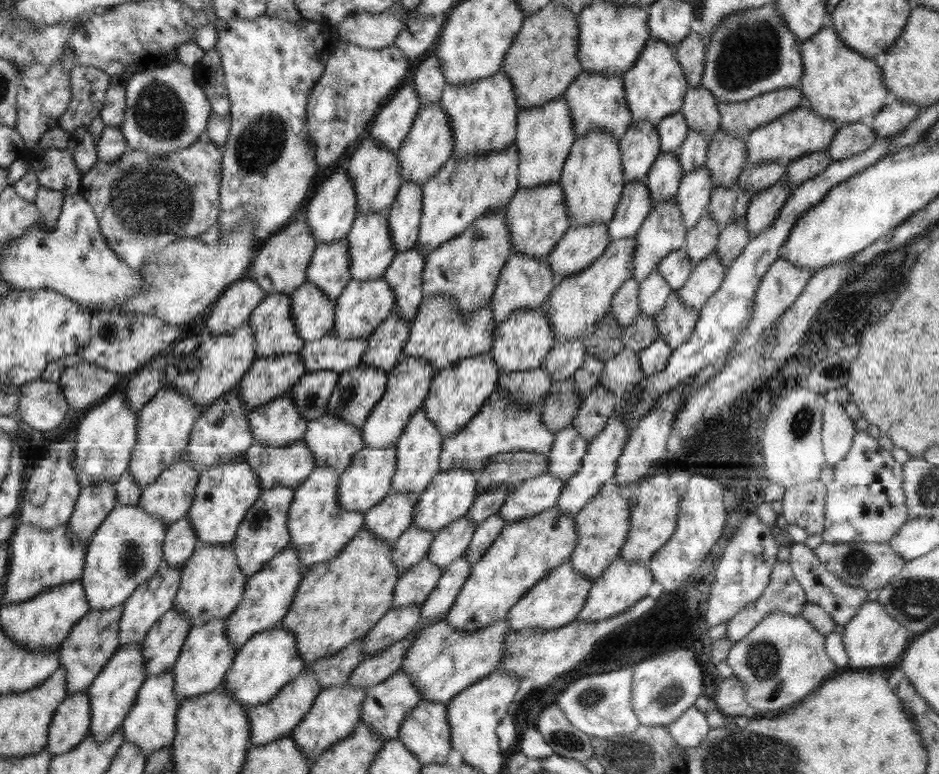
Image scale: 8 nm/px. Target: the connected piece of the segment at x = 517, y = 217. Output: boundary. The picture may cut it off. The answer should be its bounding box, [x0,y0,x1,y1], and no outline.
[505,182,571,258]

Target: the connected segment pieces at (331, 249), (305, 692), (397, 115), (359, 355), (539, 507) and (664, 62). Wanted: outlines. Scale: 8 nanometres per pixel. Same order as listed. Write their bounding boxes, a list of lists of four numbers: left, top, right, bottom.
[[306,238,350,300],[247,667,322,746],[369,85,421,152],[300,331,367,374],[498,472,564,523],[623,37,689,126]]

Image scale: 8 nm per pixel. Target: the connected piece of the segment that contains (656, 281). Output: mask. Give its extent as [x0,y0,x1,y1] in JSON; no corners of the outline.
[638,265,673,316]

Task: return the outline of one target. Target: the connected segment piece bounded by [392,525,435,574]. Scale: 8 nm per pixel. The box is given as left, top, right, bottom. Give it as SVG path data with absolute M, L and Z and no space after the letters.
M411 525L393 544L392 558L400 574L427 556L434 532Z

